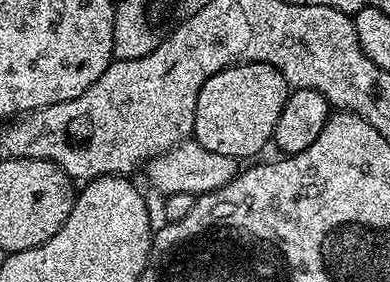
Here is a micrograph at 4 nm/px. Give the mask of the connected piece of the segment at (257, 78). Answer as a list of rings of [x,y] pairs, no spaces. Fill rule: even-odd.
[[[240,63],[214,73],[214,77],[210,77],[198,93],[198,109],[194,113],[192,130],[195,142],[200,143],[202,149],[210,149],[210,153],[222,153],[237,161],[251,160],[256,157],[251,155],[258,154],[264,146],[272,143],[274,125],[278,125],[278,117],[282,117],[289,90],[282,73],[265,63]]]

